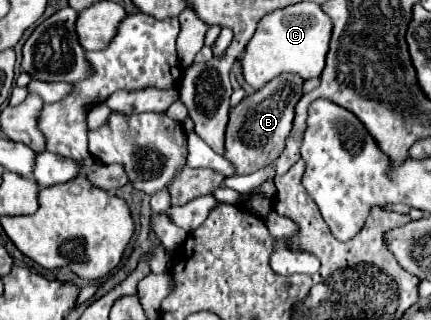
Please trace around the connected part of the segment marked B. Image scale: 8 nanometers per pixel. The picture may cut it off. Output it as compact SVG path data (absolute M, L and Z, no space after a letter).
M285 73L269 81L253 95L247 95L237 107L229 113L227 135L225 135L225 153L223 157L237 167L235 175L249 175L269 163L275 163L285 149L285 141L293 129L295 105L303 97L303 79L295 73Z

